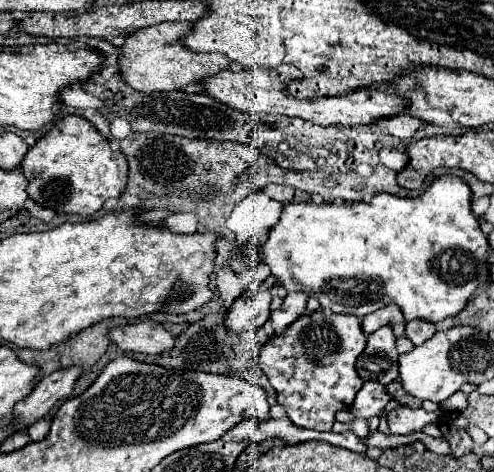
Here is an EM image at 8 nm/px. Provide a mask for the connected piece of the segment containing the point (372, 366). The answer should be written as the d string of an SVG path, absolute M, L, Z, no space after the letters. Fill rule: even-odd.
M389 326L367 336L367 346L357 358L355 368L363 380L377 380L385 386L399 376L399 352Z

